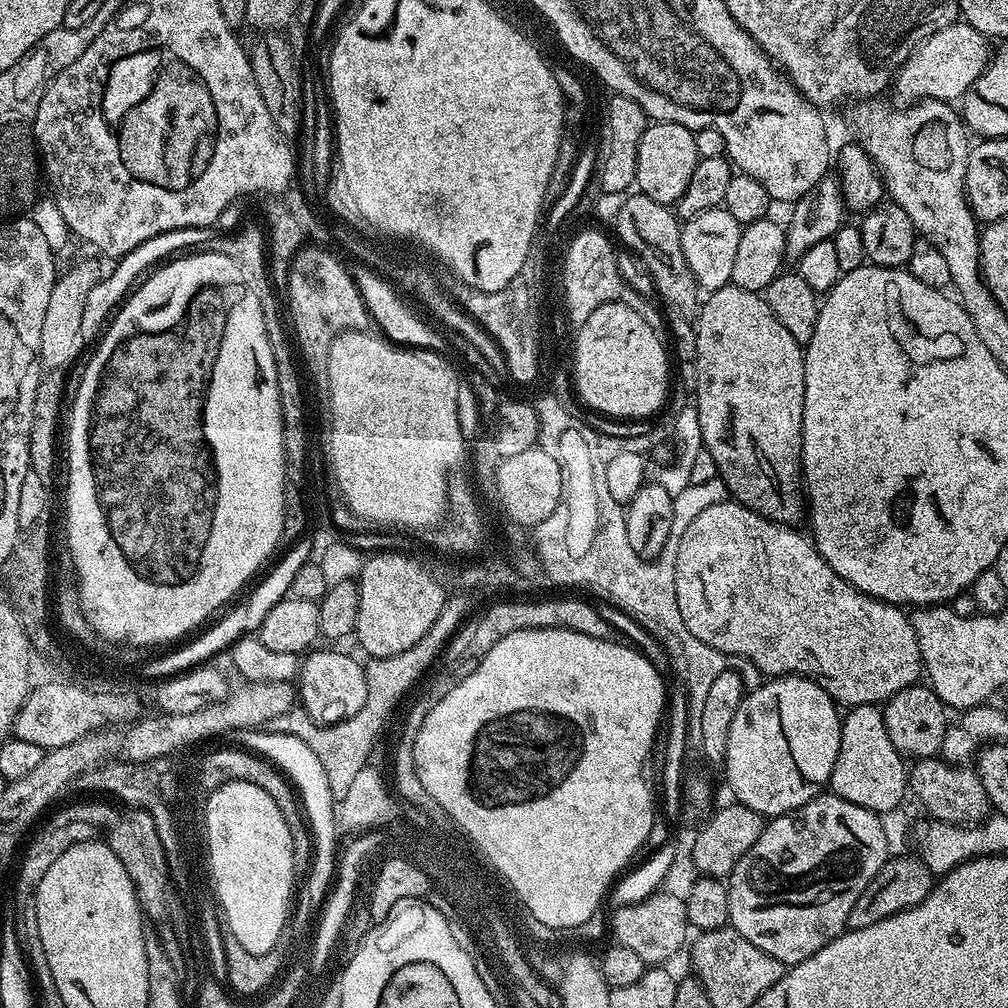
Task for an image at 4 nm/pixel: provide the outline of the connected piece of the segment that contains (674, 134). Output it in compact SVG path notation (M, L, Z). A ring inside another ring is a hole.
M657 120L649 123L642 134L642 142L638 142L638 170L635 187L639 195L654 198L654 202L674 206L686 194L686 186L690 186L690 174L694 174L694 166L700 160L698 149L694 146L693 129Z

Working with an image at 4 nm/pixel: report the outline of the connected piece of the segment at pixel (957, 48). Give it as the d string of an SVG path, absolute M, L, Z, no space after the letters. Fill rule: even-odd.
M965 22L951 24L940 30L907 59L894 77L894 89L904 102L931 99L945 102L957 101L963 97L970 85L984 73L991 59L992 48L989 39Z

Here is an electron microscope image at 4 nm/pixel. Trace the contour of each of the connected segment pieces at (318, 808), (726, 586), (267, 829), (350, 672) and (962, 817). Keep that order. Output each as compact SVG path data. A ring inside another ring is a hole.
M241 730L235 733L234 740L239 747L271 760L290 784L300 791L304 799L304 812L308 815L308 824L312 827L312 840L316 843L316 857L312 860L312 873L308 878L319 887L331 887L337 875L338 848L336 850L336 826L338 827L337 805L330 790L322 762L310 746L299 735L291 736L288 732L264 732L268 730Z
M731 499L714 506L706 506L706 510L702 510L702 514L698 514L698 518L694 518L694 522L690 522L690 526L686 526L686 530L680 535L680 545L676 551L676 597L678 610L682 610L682 622L686 622L686 630L690 630L694 638L706 642L706 646L724 653L729 658L744 656L740 658L759 668L765 677L807 676L815 684L822 686L822 690L826 690L826 694L830 694L840 706L879 705L881 702L887 702L898 690L917 683L922 676L922 661L918 650L918 638L905 609L895 604L887 604L885 600L876 600L873 596L859 592L853 584L847 584L841 576L834 574L834 570L822 558L815 543L805 533L804 537L796 531L800 530L767 520L765 516L759 516L757 512Z
M231 780L230 785L232 786L232 789L224 788L224 792L219 792L215 796L215 798L211 799L211 801L208 804L209 811L210 811L210 822L211 822L210 829L209 829L210 854L212 855L212 863L215 865L215 876L216 876L216 880L218 882L218 884L214 888L215 899L218 901L218 908L219 908L219 911L222 913L223 923L226 925L226 928L227 928L226 923L228 923L228 928L230 931L232 931L232 933L230 933L231 939L237 940L240 943L240 945L243 948L247 949L247 951L250 954L254 954L255 956L261 956L262 954L266 954L267 952L277 951L278 945L276 945L276 943L279 942L280 935L282 935L284 932L284 923L287 922L288 918L290 920L290 908L289 908L289 905L288 905L288 908L286 905L284 905L284 900L290 899L289 901L291 901L293 899L293 896L294 896L294 889L292 890L292 832L290 829L288 829L287 822L284 821L283 810L280 809L278 805L276 805L276 800L274 797L272 797L275 795L273 795L273 793L271 791L269 791L269 789L259 788L258 786L254 786L250 782L242 782L241 780Z
M312 650L303 657L300 674L298 677L298 700L308 711L308 720L311 723L321 726L326 724L337 724L343 720L349 720L354 714L358 714L358 710L362 710L362 706L368 700L368 677L366 668L363 663L359 664L355 660L355 655L347 652L338 652L329 650L329 652L316 652Z
M920 758L913 764L916 765L913 768L911 765L910 768L910 792L911 795L913 792L920 799L921 806L929 812L927 815L931 819L943 820L945 824L976 826L989 815L990 805L988 802L988 794L982 786L979 774L971 767L949 764L943 758Z

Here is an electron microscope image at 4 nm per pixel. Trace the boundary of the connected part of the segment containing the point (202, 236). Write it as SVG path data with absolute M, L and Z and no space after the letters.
M211 227L180 228L178 231L168 231L153 239L148 239L142 246L136 247L135 250L121 257L113 267L112 272L104 277L98 286L94 286L94 289L90 290L90 295L86 300L86 309L82 322L82 332L85 339L92 340L92 337L95 339L101 333L105 324L117 309L119 302L129 293L131 289L130 284L140 272L144 271L150 265L150 267L153 267L156 263L167 259L170 255L199 248L202 242L210 240L214 235L215 231Z

